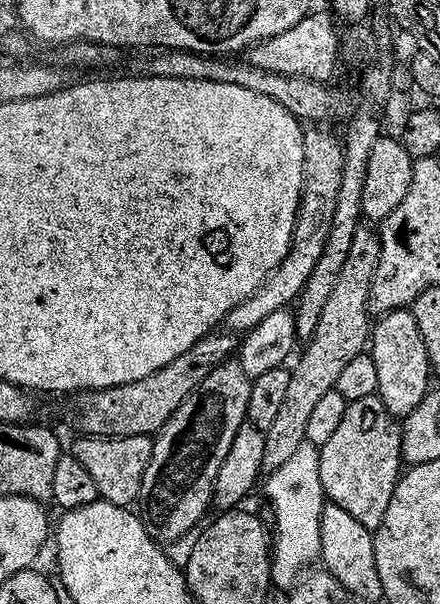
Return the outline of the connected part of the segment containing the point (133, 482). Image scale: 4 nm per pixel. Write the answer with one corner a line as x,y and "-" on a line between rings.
86,434
78,438
80,440
69,448
70,455
75,456
77,462
85,466
85,470
89,470
93,482
97,482
100,497
108,504
130,509
141,494
141,486
145,482
145,470
149,470
149,462
153,458
154,439
150,436
100,438

